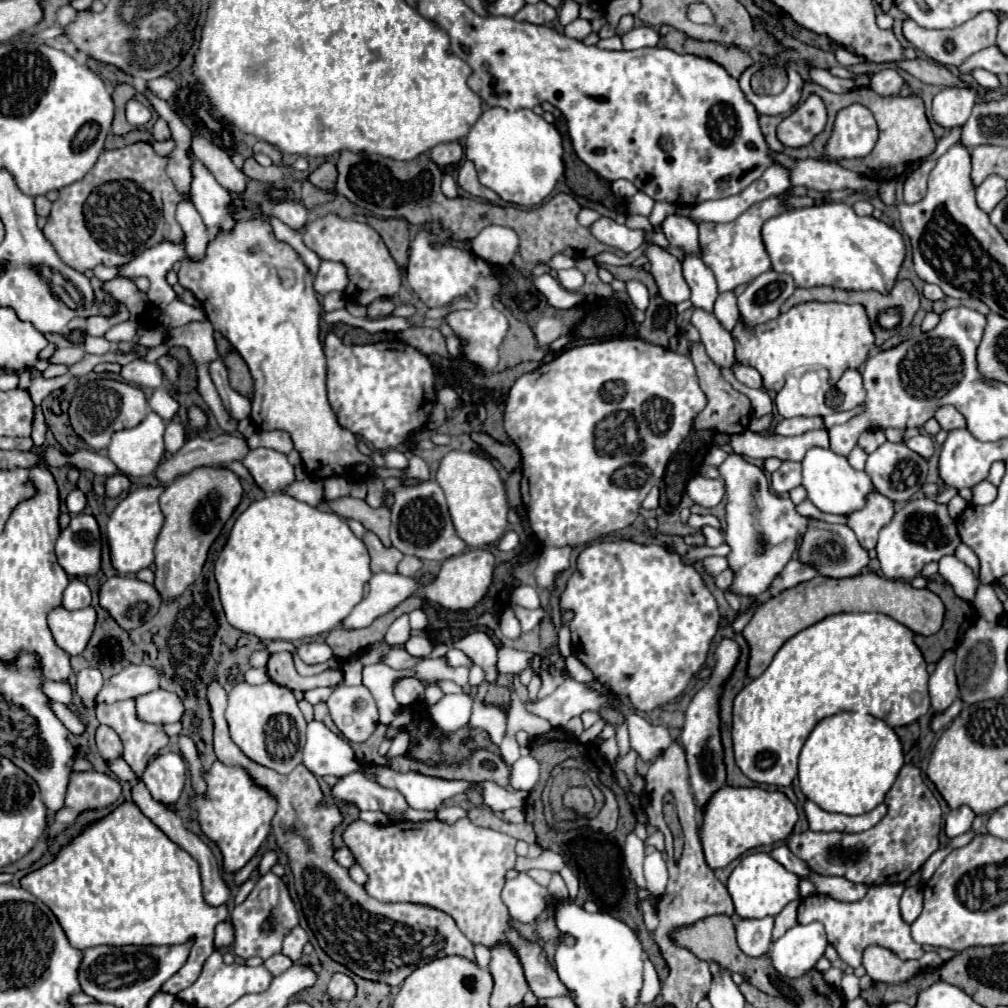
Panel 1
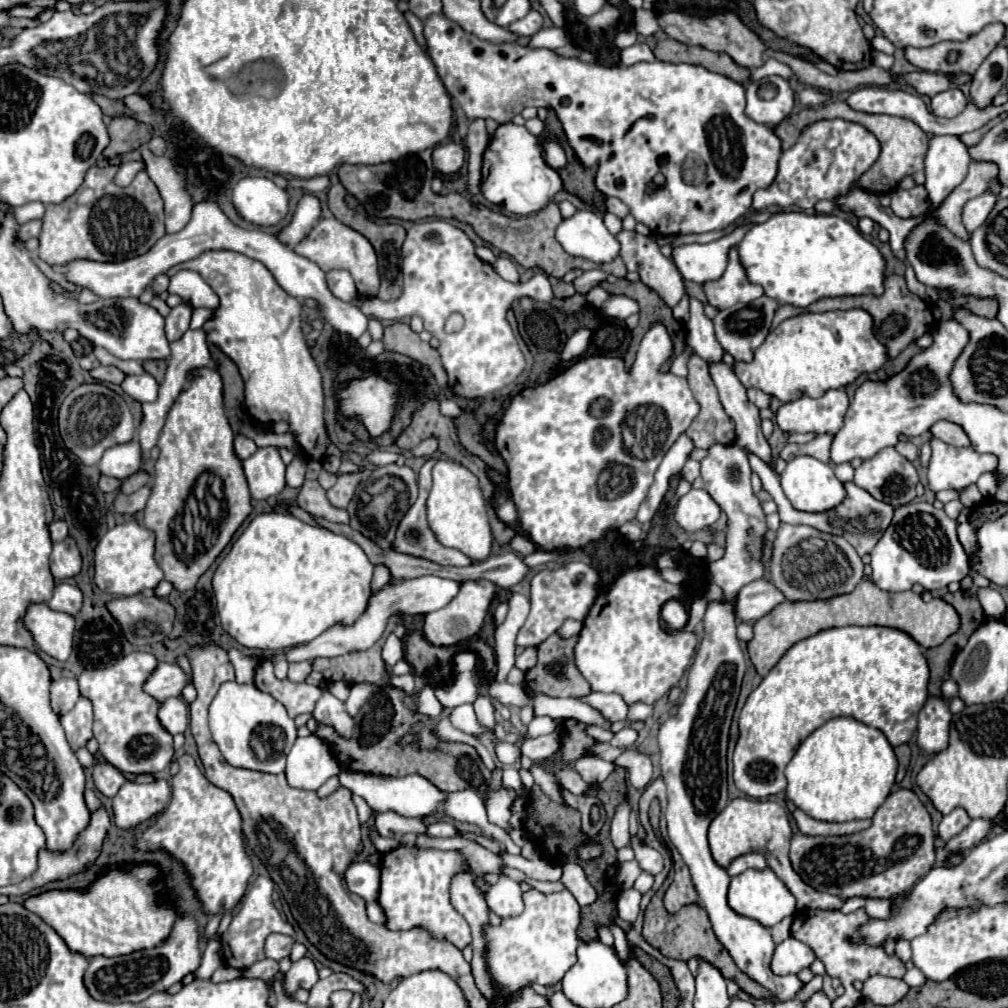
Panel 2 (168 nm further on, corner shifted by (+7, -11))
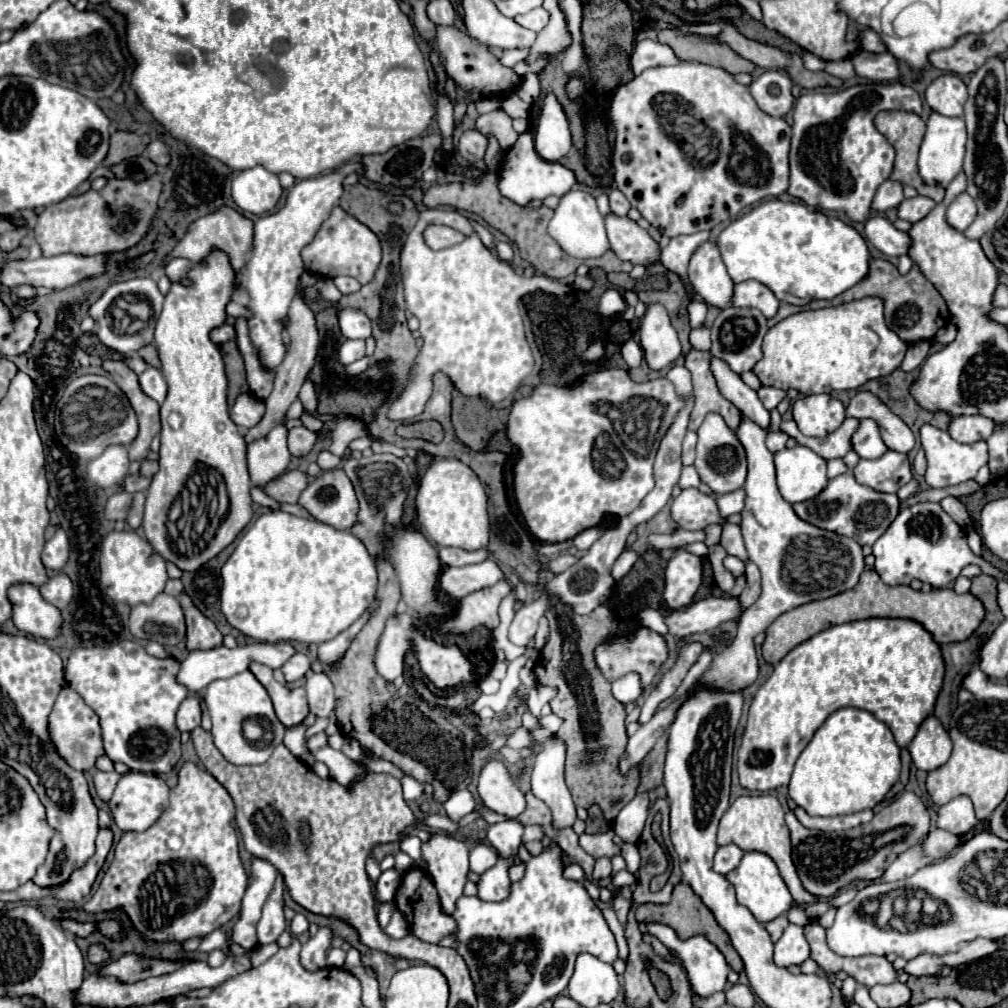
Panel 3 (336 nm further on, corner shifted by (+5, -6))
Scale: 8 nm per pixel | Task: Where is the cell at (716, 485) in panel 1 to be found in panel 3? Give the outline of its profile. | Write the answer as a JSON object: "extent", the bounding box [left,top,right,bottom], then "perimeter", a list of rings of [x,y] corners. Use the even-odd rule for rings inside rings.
{"extent":[671,489,727,531],"perimeter":[[[683,489],[671,505],[671,517],[679,527],[687,531],[705,529],[713,523],[721,527],[727,525],[727,521],[719,515],[717,499],[713,495],[701,493],[699,489]]]}

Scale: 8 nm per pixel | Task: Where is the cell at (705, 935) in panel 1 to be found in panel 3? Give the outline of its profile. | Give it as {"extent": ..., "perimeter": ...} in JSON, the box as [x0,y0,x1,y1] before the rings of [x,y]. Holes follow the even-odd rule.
{"extent":[637,883,743,973],"perimeter":[[[681,883],[681,885],[675,887],[673,897],[671,897],[671,903],[667,903],[667,905],[653,905],[653,903],[639,905],[639,907],[637,907],[637,921],[643,923],[643,925],[647,925],[647,923],[665,923],[665,925],[669,925],[669,927],[677,933],[679,939],[689,939],[689,937],[695,937],[695,935],[703,935],[703,937],[707,937],[707,939],[725,955],[727,965],[729,965],[733,971],[737,971],[737,973],[743,971],[741,957],[739,957],[737,951],[733,949],[733,945],[731,945],[727,933],[717,925],[717,921],[715,921],[715,917],[711,915],[711,911],[703,905],[703,901],[701,901],[701,899],[693,893],[693,889],[691,889],[689,885],[685,885],[685,883]]]}

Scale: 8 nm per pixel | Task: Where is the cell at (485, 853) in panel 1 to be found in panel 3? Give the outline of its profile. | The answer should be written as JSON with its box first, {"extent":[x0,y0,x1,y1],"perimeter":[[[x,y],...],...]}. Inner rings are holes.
{"extent":[395,867,455,943],"perimeter":[[[413,867],[403,875],[395,895],[407,899],[411,915],[405,915],[405,919],[411,933],[421,941],[439,943],[443,937],[455,933],[455,919],[443,913],[435,883],[421,867]]]}

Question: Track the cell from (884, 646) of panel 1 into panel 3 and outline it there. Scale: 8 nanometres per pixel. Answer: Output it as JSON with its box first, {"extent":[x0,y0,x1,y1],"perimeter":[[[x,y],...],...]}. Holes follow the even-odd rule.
{"extent":[739,619,943,791],"perimeter":[[[865,619],[833,625],[791,649],[773,669],[771,677],[759,687],[749,707],[747,727],[739,747],[739,781],[749,791],[771,791],[789,783],[799,753],[807,747],[813,733],[837,709],[857,707],[883,721],[899,747],[907,747],[921,721],[933,711],[943,681],[943,659],[939,645],[923,625],[909,619]]]}

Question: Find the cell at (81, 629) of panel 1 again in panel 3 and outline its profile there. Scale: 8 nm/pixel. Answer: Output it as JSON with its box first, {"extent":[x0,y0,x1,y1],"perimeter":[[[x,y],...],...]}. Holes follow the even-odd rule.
{"extent":[9,583,61,639],"perimeter":[[[29,583],[15,585],[9,589],[9,599],[13,603],[13,623],[17,629],[41,639],[55,639],[61,635],[61,611],[55,609],[55,605],[47,605],[37,587]]]}

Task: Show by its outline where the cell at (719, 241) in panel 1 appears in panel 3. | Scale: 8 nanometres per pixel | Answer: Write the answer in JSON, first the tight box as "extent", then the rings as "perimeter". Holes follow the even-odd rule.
{"extent":[731,281,779,319],"perimeter":[[[743,281],[743,283],[735,283],[735,297],[731,297],[731,305],[733,307],[757,307],[769,319],[777,313],[779,299],[763,283]]]}

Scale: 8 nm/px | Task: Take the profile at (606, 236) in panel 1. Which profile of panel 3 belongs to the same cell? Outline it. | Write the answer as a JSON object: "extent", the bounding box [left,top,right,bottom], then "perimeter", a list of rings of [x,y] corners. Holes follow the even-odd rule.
{"extent":[549,191,611,259],"perimeter":[[[569,191],[561,197],[559,207],[555,209],[553,219],[549,221],[549,235],[561,245],[561,249],[577,259],[591,259],[591,257],[603,257],[611,245],[605,233],[605,219],[597,209],[595,197],[591,197],[585,191]]]}

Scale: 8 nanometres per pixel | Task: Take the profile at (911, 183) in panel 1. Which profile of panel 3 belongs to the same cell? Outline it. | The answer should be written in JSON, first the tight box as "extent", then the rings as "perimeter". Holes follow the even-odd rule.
{"extent":[897,195,935,223],"perimeter":[[[915,195],[911,199],[903,199],[901,201],[901,205],[897,207],[897,215],[899,215],[899,219],[915,223],[915,221],[923,219],[933,207],[935,207],[933,199],[923,197],[923,195]]]}

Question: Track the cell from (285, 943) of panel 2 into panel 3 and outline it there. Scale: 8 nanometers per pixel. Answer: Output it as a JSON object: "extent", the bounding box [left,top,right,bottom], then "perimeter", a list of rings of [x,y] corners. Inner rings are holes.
{"extent":[257,875,287,945],"perimeter":[[[279,875],[275,881],[275,889],[271,891],[265,907],[263,907],[263,915],[261,921],[257,923],[257,937],[259,937],[259,945],[269,945],[275,943],[279,939],[279,935],[285,931],[287,921],[283,915],[283,877]]]}

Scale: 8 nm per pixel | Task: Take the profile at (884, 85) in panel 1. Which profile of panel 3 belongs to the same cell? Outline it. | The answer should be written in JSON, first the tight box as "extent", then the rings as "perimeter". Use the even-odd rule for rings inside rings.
{"extent":[787,81,921,221],"perimeter":[[[899,81],[853,85],[829,95],[801,95],[793,113],[789,151],[791,179],[787,193],[807,205],[827,211],[845,211],[849,219],[865,221],[871,213],[875,189],[887,181],[893,171],[895,149],[873,125],[873,117],[887,109],[921,113],[921,97],[913,87]]]}

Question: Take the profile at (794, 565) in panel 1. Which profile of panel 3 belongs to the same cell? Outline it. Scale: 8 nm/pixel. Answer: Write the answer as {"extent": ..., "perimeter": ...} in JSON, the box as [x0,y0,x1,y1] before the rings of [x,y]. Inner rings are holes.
{"extent":[661,597,741,635],"perimeter":[[[705,597],[691,603],[685,611],[661,611],[665,623],[669,625],[671,635],[693,635],[701,631],[713,631],[725,621],[733,621],[741,617],[739,597]]]}

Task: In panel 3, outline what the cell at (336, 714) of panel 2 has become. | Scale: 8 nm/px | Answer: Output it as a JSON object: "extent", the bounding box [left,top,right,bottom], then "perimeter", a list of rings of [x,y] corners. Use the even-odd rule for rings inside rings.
{"extent":[305,673,335,715],"perimeter":[[[313,673],[305,683],[313,715],[329,715],[335,709],[335,689],[325,673]]]}

